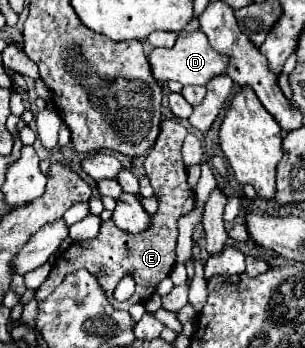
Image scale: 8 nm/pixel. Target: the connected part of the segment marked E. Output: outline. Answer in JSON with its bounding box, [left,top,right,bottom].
[36,119,196,311]

